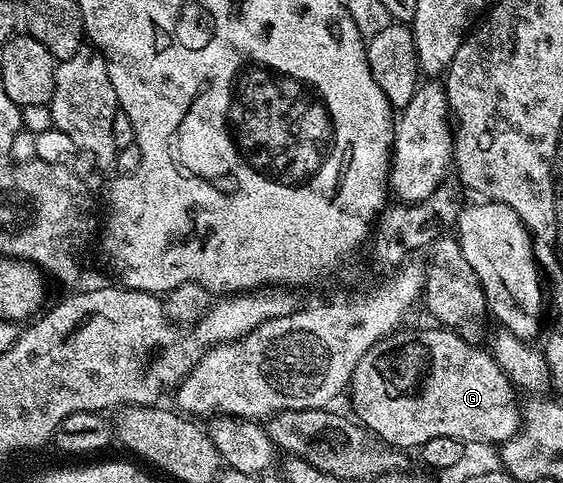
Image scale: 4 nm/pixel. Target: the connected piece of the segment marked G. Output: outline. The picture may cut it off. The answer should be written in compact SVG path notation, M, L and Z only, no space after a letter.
M431 326L432 328L408 328L405 332L403 330L395 330L390 332L388 336L384 336L376 344L366 350L366 354L362 355L361 361L358 362L357 368L353 372L350 383L350 392L352 390L352 408L356 411L355 419L373 437L379 438L383 443L401 450L419 449L420 445L430 442L430 438L450 437L458 438L465 442L477 440L480 444L493 444L499 446L514 435L520 428L522 419L522 408L518 403L516 404L517 389L509 382L507 374L503 372L500 367L496 365L492 358L491 351L480 349L480 346L475 346L467 340L457 335L456 332L451 331L443 326Z

